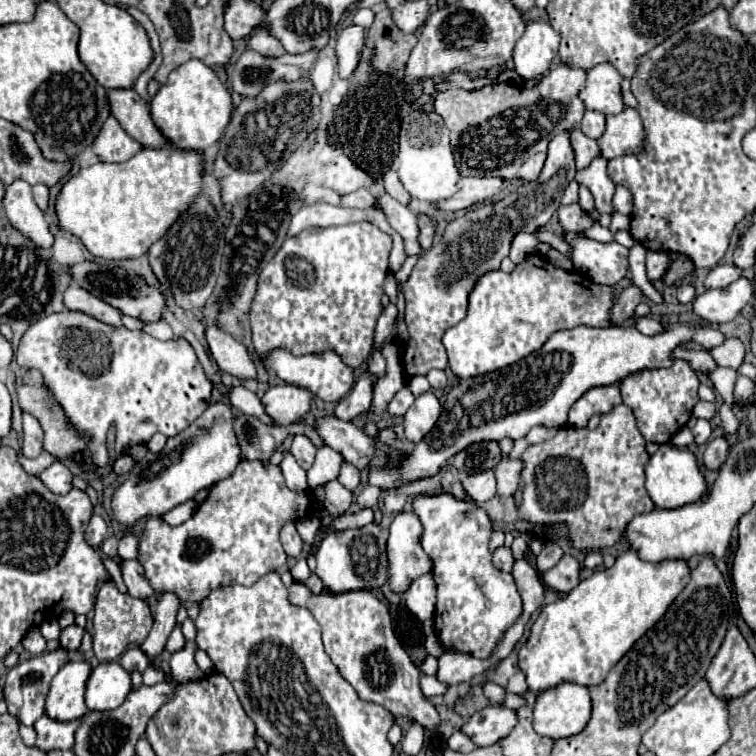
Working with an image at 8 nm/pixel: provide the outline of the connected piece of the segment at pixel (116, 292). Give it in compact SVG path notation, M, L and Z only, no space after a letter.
M83 261L83 263L69 265L67 271L79 287L87 289L91 295L113 305L121 313L141 319L143 323L159 319L161 309L165 309L165 297L163 297L161 289L157 285L155 287L147 285L139 275L133 275L131 271L125 271L125 269L119 269L119 267L101 267L101 263L95 263L95 261Z

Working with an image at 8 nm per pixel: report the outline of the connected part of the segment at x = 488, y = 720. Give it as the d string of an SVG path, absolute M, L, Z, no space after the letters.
M487 705L485 709L475 711L469 721L461 727L477 747L489 747L495 741L507 737L515 727L515 711L501 705Z

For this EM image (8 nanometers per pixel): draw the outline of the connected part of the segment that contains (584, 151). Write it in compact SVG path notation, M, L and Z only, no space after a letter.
M575 127L575 129L569 133L569 143L571 143L573 153L575 153L577 169L587 167L587 165L599 155L599 147L595 145L595 139L589 139L587 135L583 135L579 127Z

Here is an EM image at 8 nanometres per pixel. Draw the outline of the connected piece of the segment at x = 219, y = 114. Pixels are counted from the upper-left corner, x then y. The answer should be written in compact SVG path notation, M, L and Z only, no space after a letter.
M191 59L179 65L169 75L167 83L159 87L151 101L151 119L171 145L181 149L203 149L211 147L223 137L231 119L231 109L231 95L213 69L203 65L203 61Z

